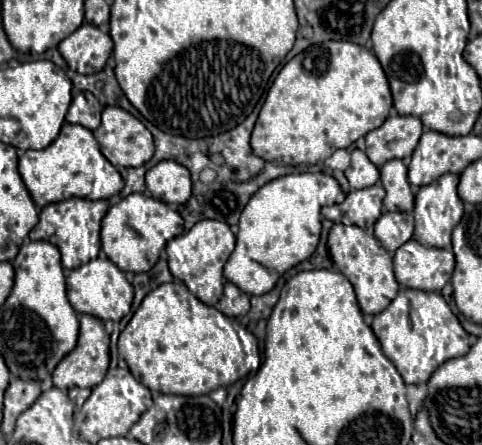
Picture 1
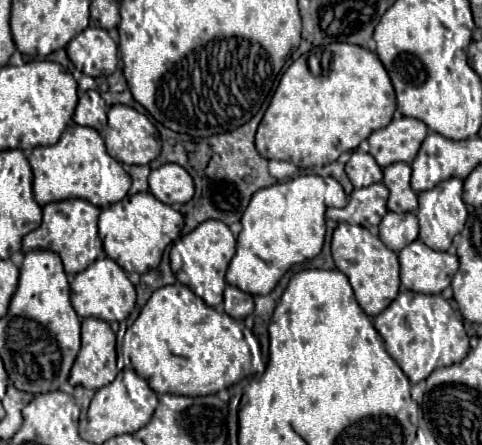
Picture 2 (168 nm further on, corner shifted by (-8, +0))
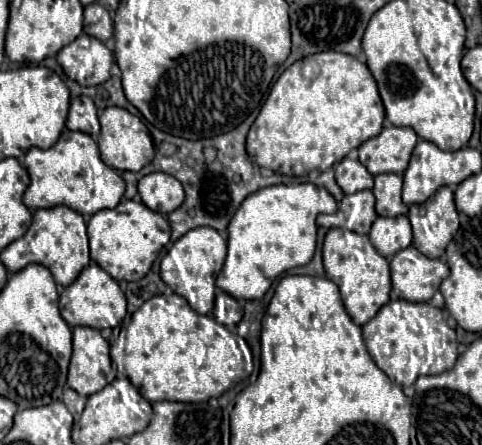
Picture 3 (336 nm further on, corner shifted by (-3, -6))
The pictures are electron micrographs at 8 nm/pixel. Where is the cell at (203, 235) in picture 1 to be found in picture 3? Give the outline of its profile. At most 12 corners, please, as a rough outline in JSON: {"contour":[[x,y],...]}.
{"contour":[[211,227],[179,237],[161,279],[193,311],[213,309],[227,255]]}

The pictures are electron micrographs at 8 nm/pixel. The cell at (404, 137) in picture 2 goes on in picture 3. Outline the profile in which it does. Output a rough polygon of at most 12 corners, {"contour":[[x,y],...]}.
{"contour":[[385,127],[359,147],[371,175],[403,175],[417,135]]}

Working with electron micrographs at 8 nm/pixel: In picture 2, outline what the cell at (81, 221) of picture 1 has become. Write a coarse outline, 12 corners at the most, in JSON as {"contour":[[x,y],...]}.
{"contour":[[84,199],[44,207],[22,251],[54,251],[68,275],[103,251],[100,207]]}

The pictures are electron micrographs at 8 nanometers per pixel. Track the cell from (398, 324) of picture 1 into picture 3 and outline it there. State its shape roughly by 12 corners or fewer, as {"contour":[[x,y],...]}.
{"contour":[[389,301],[363,325],[401,387],[451,369],[455,331],[429,303]]}

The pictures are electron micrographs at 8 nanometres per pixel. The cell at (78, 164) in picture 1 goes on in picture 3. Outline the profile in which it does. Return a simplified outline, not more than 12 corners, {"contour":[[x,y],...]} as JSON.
{"contour":[[65,129],[29,149],[29,211],[117,207],[121,175],[95,141]]}

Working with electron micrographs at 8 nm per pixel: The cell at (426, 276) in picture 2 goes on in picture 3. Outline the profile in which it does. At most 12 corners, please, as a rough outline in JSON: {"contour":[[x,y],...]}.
{"contour":[[415,247],[391,259],[391,283],[399,299],[429,301],[447,263]]}

